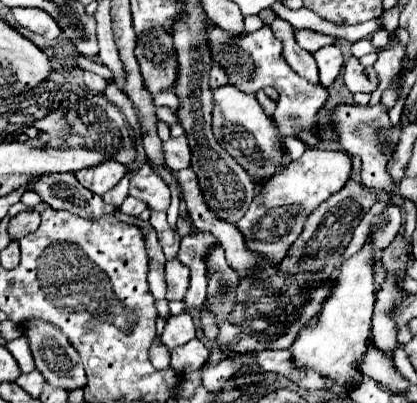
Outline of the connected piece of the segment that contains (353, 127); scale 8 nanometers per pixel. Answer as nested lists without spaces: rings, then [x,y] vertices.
[[[377,103],[375,107],[339,105],[333,111],[333,121],[335,121],[335,129],[337,129],[339,143],[343,145],[343,149],[353,157],[361,157],[361,161],[363,161],[363,171],[367,171],[367,175],[361,175],[363,185],[373,191],[395,195],[397,187],[391,179],[391,175],[387,173],[387,161],[391,159],[391,155],[395,151],[395,143],[399,141],[399,127],[389,125],[389,115],[387,115],[387,111],[383,111],[383,105],[381,103]]]

